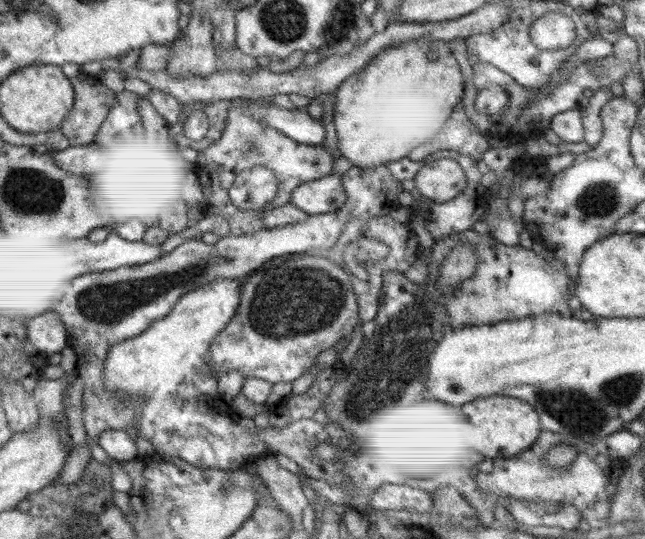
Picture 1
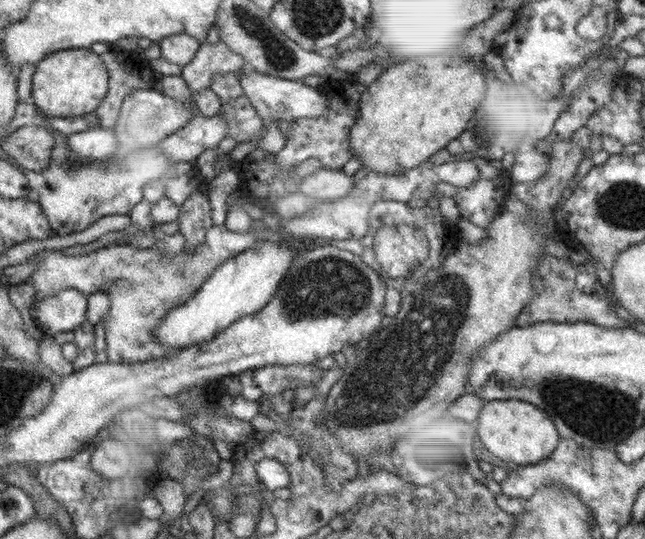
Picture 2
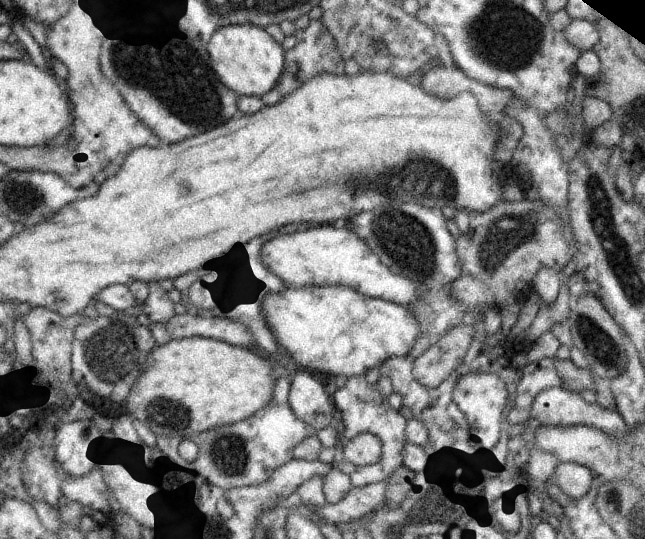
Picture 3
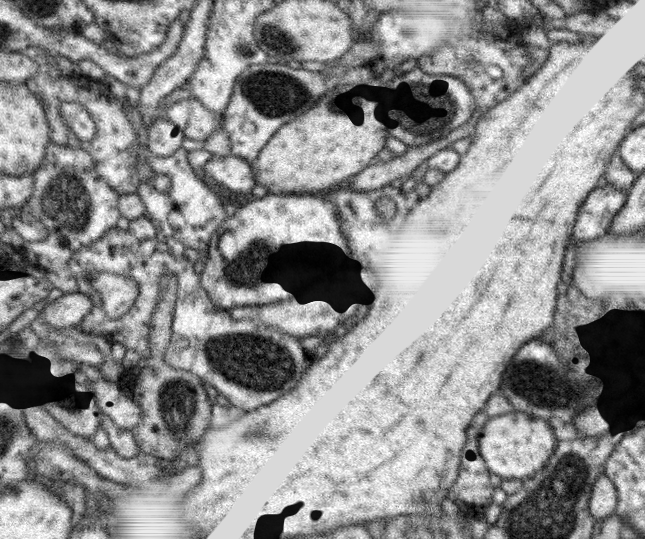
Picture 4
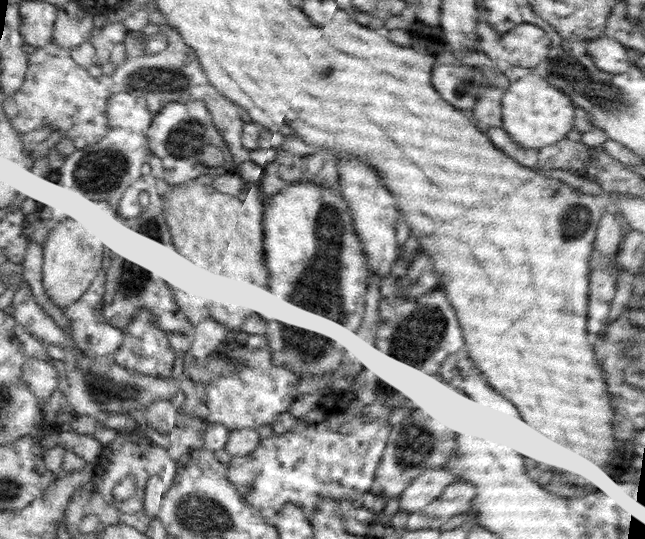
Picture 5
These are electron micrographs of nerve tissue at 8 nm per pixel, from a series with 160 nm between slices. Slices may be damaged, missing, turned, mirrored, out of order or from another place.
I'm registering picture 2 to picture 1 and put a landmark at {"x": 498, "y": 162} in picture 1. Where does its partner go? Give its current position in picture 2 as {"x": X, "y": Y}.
{"x": 531, "y": 164}

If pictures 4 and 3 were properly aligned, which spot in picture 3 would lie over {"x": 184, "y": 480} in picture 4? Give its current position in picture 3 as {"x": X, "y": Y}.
{"x": 523, "y": 186}

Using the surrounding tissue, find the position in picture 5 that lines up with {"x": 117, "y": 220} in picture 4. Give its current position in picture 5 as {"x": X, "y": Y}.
{"x": 223, "y": 466}

